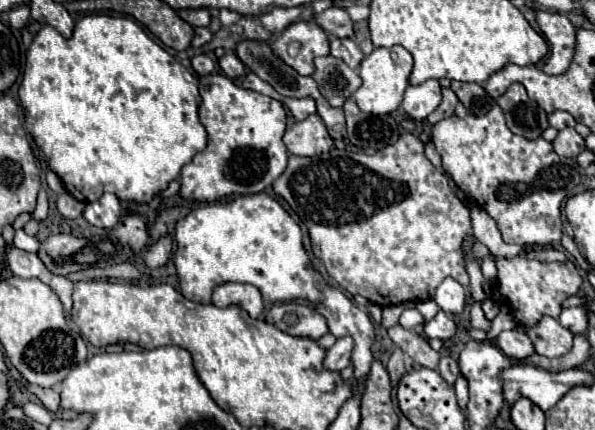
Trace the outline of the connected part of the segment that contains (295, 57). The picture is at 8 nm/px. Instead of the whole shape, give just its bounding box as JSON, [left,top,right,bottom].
[269,20,329,76]

